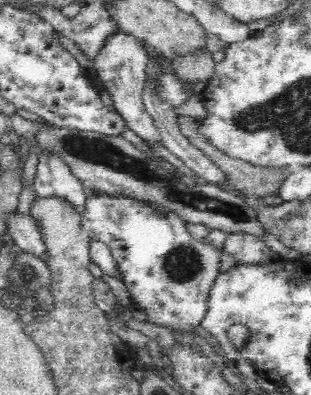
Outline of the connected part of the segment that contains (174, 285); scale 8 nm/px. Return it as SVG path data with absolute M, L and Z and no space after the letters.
M97 192L96 195L89 196L87 198L87 213L81 217L82 230L86 233L91 240L98 240L106 244L111 249L113 258L119 263L119 269L123 271L123 282L126 286L126 290L129 292L131 298L131 304L134 309L141 309L147 314L146 321L167 328L168 330L175 330L187 333L189 335L194 334L197 328L200 326L200 320L204 317L207 310L207 295L210 288L213 286L214 280L219 276L219 264L220 257L223 252L221 250L214 250L212 246L206 244L205 239L195 240L191 238L185 228L185 222L180 218L175 217L173 214L164 214L159 211L151 209L151 207L144 206L142 202L131 200L130 198L109 198L102 192Z

